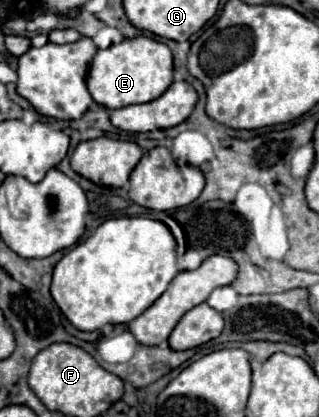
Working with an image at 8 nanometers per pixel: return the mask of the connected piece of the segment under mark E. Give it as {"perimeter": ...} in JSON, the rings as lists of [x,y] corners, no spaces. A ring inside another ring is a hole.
{"perimeter":[[[146,36],[126,38],[120,44],[112,44],[110,48],[96,52],[88,74],[88,90],[100,106],[116,110],[130,104],[144,104],[156,100],[172,84],[172,74],[172,52],[166,44]]]}

